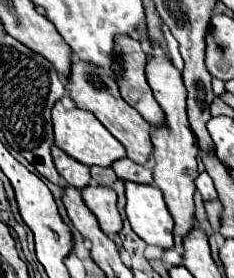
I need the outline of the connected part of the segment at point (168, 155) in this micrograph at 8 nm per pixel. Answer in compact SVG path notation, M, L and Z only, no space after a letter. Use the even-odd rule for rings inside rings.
M152 41L148 51L148 65L146 65L146 79L148 85L160 103L166 123L162 127L152 127L152 145L154 145L154 185L162 191L166 207L174 219L174 241L176 249L182 249L184 235L194 227L194 179L198 177L198 145L194 139L194 133L190 131L190 123L186 117L186 89L182 83L180 71L172 65L168 53L160 47L160 43Z

